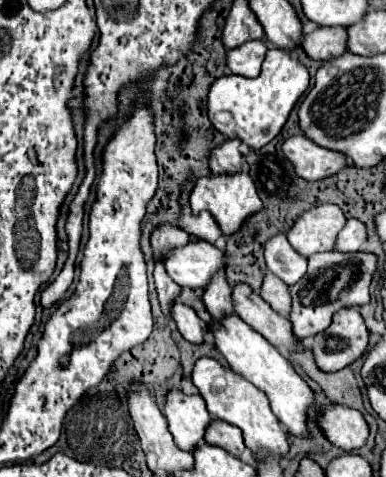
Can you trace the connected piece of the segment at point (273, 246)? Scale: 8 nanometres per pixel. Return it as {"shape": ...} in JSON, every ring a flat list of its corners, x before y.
{"shape":[[278,234,266,242,264,258,268,270,282,278,288,286,296,284,306,274,306,258,294,252,286,234]]}

